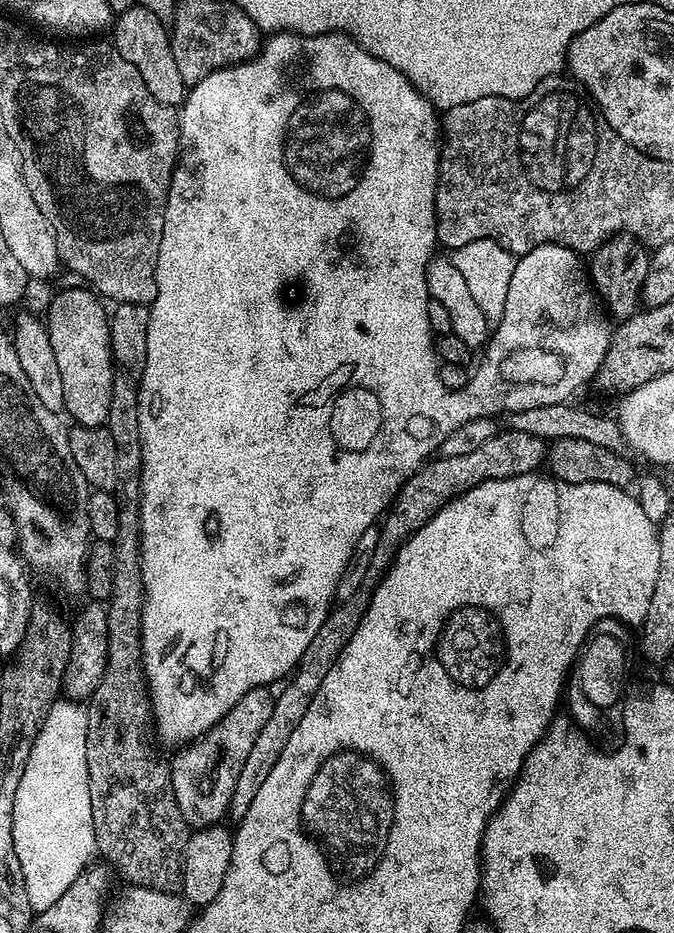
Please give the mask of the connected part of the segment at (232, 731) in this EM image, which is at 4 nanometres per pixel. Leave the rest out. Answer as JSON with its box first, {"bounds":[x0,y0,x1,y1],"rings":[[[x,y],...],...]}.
{"bounds":[170,687,274,826],"rings":[[[267,687],[248,692],[208,732],[191,741],[180,750],[185,752],[178,753],[170,760],[173,796],[185,825],[209,826],[225,817],[239,771],[250,754],[251,744],[270,718],[274,696],[268,692],[271,691]]]}

